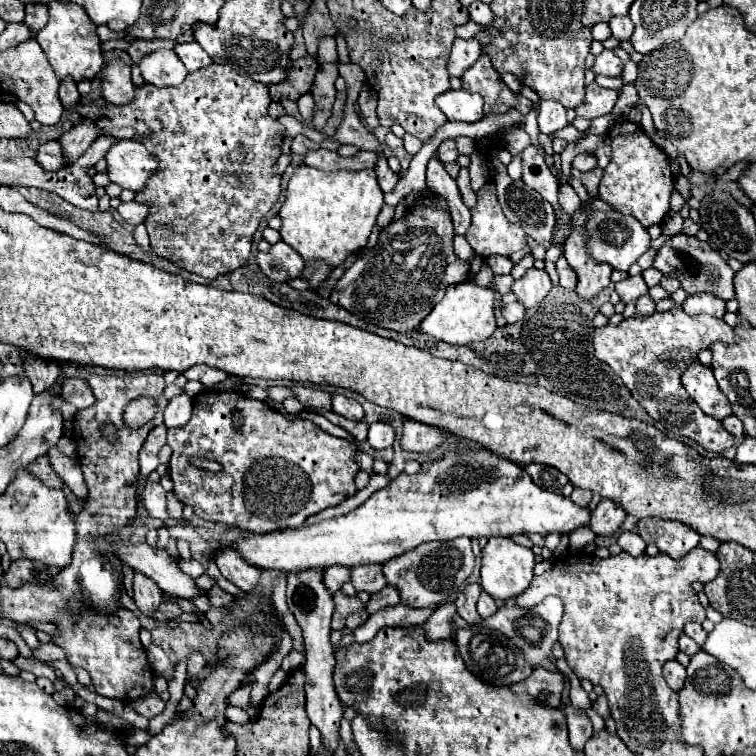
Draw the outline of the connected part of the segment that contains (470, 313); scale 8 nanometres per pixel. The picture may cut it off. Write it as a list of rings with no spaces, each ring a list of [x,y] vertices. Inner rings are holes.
[[[476,282],[454,284],[446,290],[444,298],[424,318],[418,330],[448,344],[470,344],[476,340],[486,340],[496,330],[494,310],[496,310],[496,296],[492,288],[478,286]]]

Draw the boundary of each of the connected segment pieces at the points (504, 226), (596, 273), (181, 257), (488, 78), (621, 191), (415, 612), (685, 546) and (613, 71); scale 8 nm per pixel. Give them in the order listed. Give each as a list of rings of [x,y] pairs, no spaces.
[[[484,184],[484,188],[478,190],[478,202],[470,212],[472,224],[464,236],[478,254],[510,256],[526,246],[524,230],[510,224],[502,214],[494,184]]]
[[[588,198],[574,214],[572,214],[572,234],[564,246],[564,256],[568,264],[578,274],[578,286],[576,292],[580,298],[590,300],[594,298],[602,288],[610,284],[612,266],[592,260],[588,248],[586,248],[586,232],[584,224],[588,218],[588,212],[592,210],[592,198]]]
[[[210,64],[204,70],[188,74],[180,86],[136,86],[136,96],[128,104],[116,106],[104,100],[94,100],[78,102],[72,110],[90,118],[106,136],[142,142],[148,152],[160,160],[156,172],[148,178],[148,184],[136,192],[134,198],[150,208],[144,224],[152,252],[192,274],[214,280],[216,276],[228,274],[246,264],[258,222],[280,196],[282,176],[274,176],[272,166],[282,154],[284,126],[268,114],[268,104],[268,86],[250,76],[238,74],[228,64]]]
[[[482,54],[472,64],[472,68],[468,68],[460,76],[460,80],[462,80],[464,90],[478,92],[484,98],[484,116],[490,116],[490,114],[502,116],[502,114],[508,114],[512,108],[526,116],[534,108],[534,104],[528,98],[514,94],[504,84],[504,80],[492,68],[492,62],[486,54]]]
[[[630,120],[614,124],[608,136],[612,140],[612,160],[604,168],[598,198],[622,214],[634,216],[646,228],[652,224],[662,224],[670,212],[670,192],[674,188],[668,156],[642,132],[640,124]]]
[[[396,604],[396,606],[382,608],[380,612],[372,614],[362,626],[358,626],[354,630],[356,642],[372,640],[376,636],[376,632],[380,628],[384,628],[384,626],[416,626],[416,624],[424,624],[434,610],[436,610],[436,606],[432,606],[432,608],[408,608],[406,604]]]
[[[640,520],[638,534],[646,544],[654,542],[660,552],[672,556],[674,560],[696,548],[700,540],[690,526],[676,520]]]
[[[604,50],[600,56],[596,56],[596,62],[594,62],[592,68],[594,68],[596,74],[618,78],[618,76],[622,76],[624,64],[622,64],[622,60],[612,50]]]

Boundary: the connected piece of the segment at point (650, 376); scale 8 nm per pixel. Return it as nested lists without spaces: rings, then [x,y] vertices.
[[[676,308],[676,310],[668,310],[668,312],[654,312],[652,316],[632,316],[632,318],[622,320],[618,326],[608,324],[608,326],[596,328],[594,330],[594,350],[596,350],[596,358],[606,362],[614,370],[614,374],[618,374],[622,378],[622,382],[632,392],[632,396],[642,404],[642,408],[654,420],[658,420],[668,432],[686,436],[686,438],[698,442],[708,452],[722,454],[724,450],[734,446],[734,436],[724,430],[720,420],[706,416],[698,408],[698,404],[690,400],[684,386],[680,384],[680,376],[682,376],[684,368],[692,360],[696,360],[700,350],[710,348],[710,344],[714,344],[714,342],[732,342],[732,338],[734,338],[734,332],[724,320],[716,320],[712,316],[688,316],[686,312],[682,312],[682,308]]]

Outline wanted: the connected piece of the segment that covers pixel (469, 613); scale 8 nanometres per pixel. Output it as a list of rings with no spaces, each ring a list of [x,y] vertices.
[[[470,584],[462,594],[458,594],[458,600],[456,600],[456,608],[458,608],[458,614],[468,622],[468,624],[478,624],[482,622],[482,616],[476,612],[476,600],[480,596],[480,586],[478,584]]]

